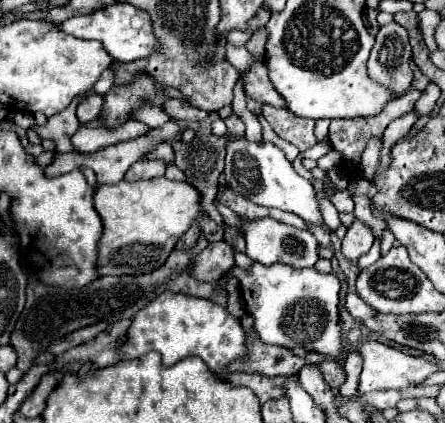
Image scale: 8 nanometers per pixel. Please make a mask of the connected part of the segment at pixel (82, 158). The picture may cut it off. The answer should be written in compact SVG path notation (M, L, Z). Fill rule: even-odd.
M168 121L164 127L160 129L152 129L150 133L138 137L138 139L132 139L132 141L124 141L124 143L118 143L118 145L112 145L112 147L104 147L96 153L58 153L54 163L50 167L46 167L46 175L54 177L54 175L62 175L62 173L68 173L68 171L74 171L78 167L90 167L94 169L96 177L98 177L98 185L112 185L112 183L120 183L126 175L126 171L132 167L132 163L140 161L144 155L148 155L156 143L162 143L162 141L174 141L180 133L180 127L174 123L174 121Z

